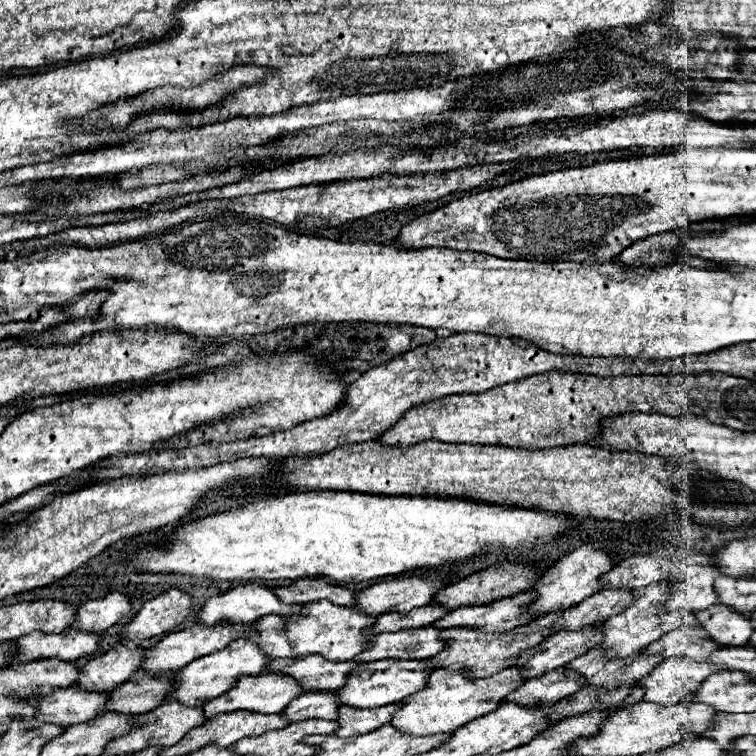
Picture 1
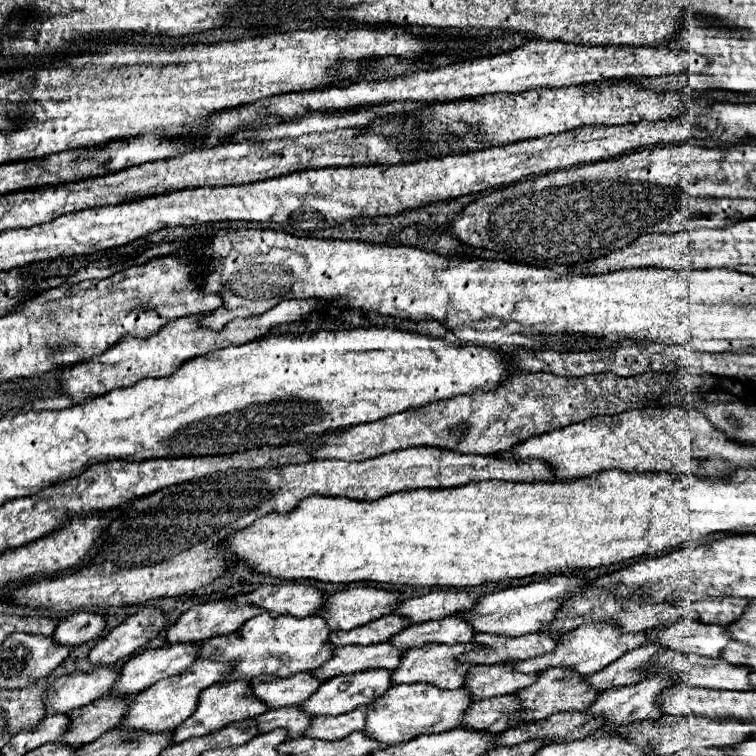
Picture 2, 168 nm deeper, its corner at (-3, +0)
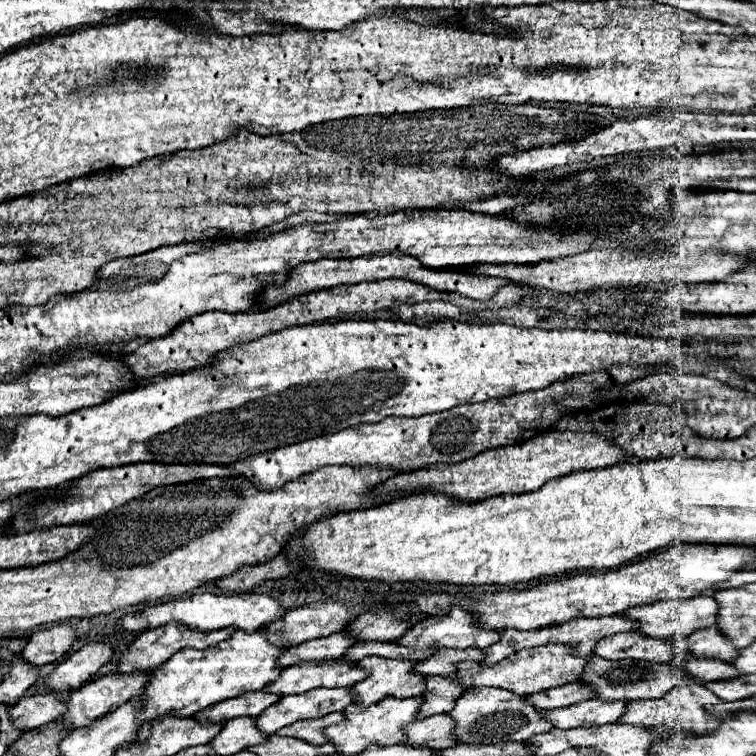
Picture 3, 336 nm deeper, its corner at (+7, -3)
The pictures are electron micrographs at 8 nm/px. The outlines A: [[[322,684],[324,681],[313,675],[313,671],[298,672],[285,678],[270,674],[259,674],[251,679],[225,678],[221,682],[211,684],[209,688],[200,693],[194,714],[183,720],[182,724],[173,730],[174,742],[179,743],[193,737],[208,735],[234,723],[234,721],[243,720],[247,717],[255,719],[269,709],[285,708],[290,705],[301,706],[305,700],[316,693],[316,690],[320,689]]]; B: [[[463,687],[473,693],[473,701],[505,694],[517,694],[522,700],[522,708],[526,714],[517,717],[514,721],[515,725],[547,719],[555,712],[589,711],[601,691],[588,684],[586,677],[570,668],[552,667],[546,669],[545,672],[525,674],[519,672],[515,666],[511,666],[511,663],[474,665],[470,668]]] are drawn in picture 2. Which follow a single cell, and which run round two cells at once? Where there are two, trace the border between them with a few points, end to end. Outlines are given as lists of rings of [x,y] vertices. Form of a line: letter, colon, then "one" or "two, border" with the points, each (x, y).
A: two, border (251, 679), (250, 687), (253, 693), (269, 708)
B: two, border (540, 673), (533, 683), (514, 693)

